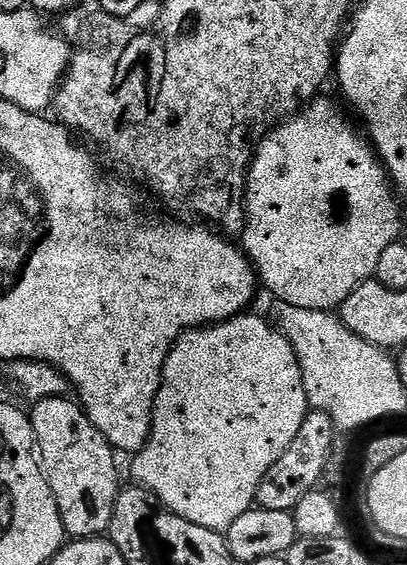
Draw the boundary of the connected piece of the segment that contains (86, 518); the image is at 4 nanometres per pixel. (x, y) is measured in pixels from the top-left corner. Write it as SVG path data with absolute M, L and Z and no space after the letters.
M53 396L37 401L29 409L37 455L42 473L56 498L67 537L98 538L109 533L112 510L120 491L115 449L92 426L81 404L66 396Z

